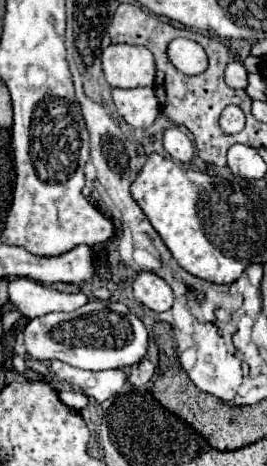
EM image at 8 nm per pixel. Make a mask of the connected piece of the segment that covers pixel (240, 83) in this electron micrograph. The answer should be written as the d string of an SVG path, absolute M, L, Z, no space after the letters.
M239 61L229 63L227 69L225 69L225 81L233 89L245 89L247 87L247 75L249 73L245 71L243 63L239 63Z

